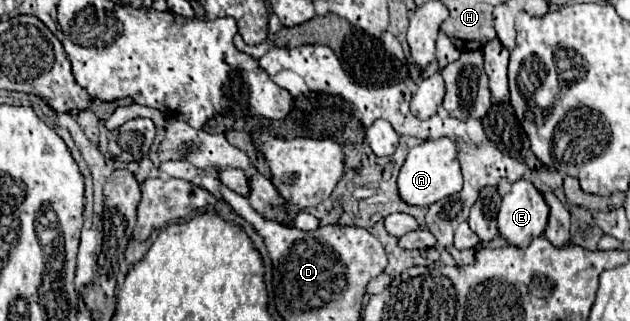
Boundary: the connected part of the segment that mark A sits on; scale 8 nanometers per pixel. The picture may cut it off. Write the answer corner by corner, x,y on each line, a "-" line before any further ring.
449,138
429,140
409,150
397,178
399,198
411,206
431,206
433,202
457,194
463,186
463,176
459,170
459,162
455,158
455,144

